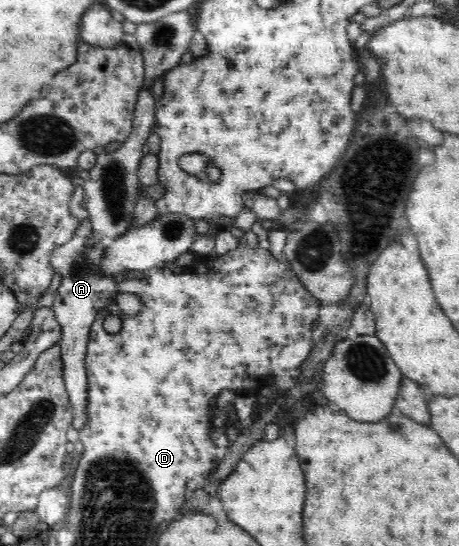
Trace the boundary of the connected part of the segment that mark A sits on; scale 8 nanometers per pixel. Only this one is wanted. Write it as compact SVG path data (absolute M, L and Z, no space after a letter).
M80 218L77 228L69 242L62 244L51 252L49 262L54 270L61 275L61 284L57 290L58 295L54 296L53 311L55 319L59 321L62 328L61 361L63 361L63 379L65 379L65 389L69 393L69 403L71 403L71 413L73 413L72 427L78 431L87 422L87 391L88 376L86 371L87 345L91 327L97 313L109 302L113 301L113 296L118 292L117 286L120 279L114 276L102 276L101 258L105 254L107 243L95 245L85 245L87 238L93 234L91 222L88 218Z

